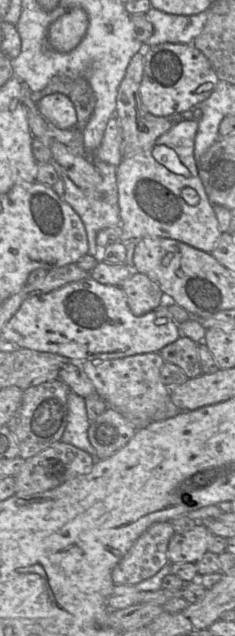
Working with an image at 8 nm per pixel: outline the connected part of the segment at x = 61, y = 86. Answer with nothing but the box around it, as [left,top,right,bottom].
[33,76,96,131]

